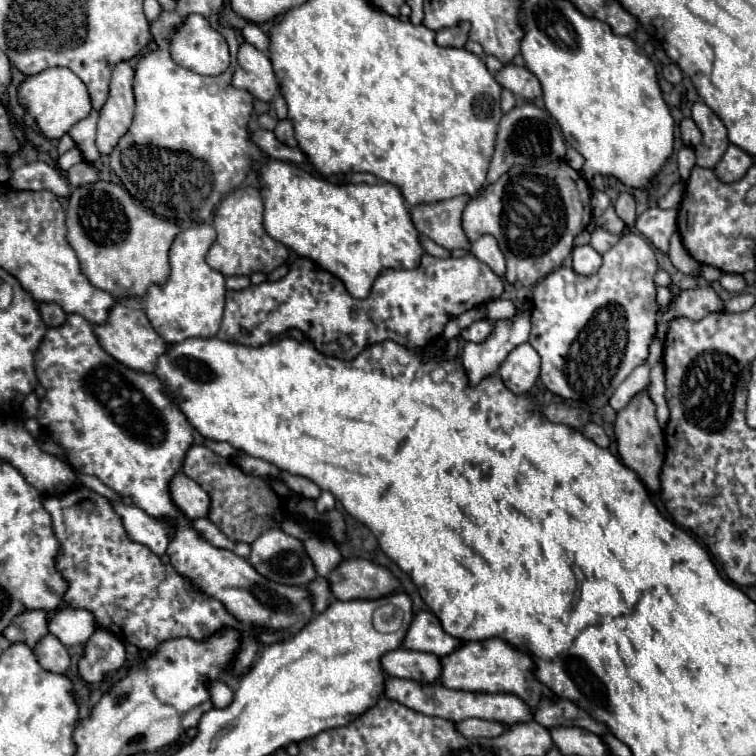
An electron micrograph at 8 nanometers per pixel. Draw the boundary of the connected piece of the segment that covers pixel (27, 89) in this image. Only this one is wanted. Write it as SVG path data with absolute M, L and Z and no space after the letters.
M48 67L42 73L26 77L26 81L18 85L18 95L20 103L36 119L48 139L60 139L74 123L84 119L92 109L86 85L66 67Z

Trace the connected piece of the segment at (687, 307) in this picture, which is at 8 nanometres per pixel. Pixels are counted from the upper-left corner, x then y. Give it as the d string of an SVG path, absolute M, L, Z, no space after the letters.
M708 285L708 287L694 287L688 291L682 291L680 297L676 297L668 311L662 315L660 323L658 323L658 337L664 341L666 331L668 331L668 323L674 317L690 317L690 319L702 319L708 313L716 313L716 311L724 311L724 301L718 297L718 293Z

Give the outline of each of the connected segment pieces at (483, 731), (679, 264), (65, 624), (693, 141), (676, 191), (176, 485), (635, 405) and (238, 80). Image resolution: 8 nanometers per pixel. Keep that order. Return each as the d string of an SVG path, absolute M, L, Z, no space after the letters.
M464 719L454 723L456 731L464 737L498 737L506 731L506 727L502 723L494 723L494 721L484 721L484 719Z
M674 233L672 239L670 239L668 257L670 257L670 261L674 263L674 267L680 269L680 271L684 271L684 273L698 273L698 271L702 269L702 265L700 265L696 259L692 259L690 253L684 249L678 233Z
M62 607L50 617L50 633L56 635L64 645L80 645L86 643L92 633L98 629L96 619L86 609Z
M682 119L682 123L680 123L680 137L682 137L684 145L696 147L700 143L700 139L702 139L702 133L700 133L700 129L696 127L696 123L692 119Z
M681 183L675 184L668 193L657 201L657 204L662 209L678 208L682 200L682 194L685 186Z
M178 473L170 483L170 495L176 507L180 507L190 519L208 517L210 497L208 493L184 473Z
M648 389L636 393L630 403L618 411L616 423L614 423L614 433L616 433L616 443L618 443L618 453L624 461L624 465L628 465L630 469L634 469L638 473L638 477L642 479L642 483L652 491L658 493L660 489L660 469L662 469L662 461L664 461L664 435L662 429L656 421L656 405L652 403Z
M242 43L238 51L238 67L232 77L236 89L252 93L260 101L270 101L278 91L276 75L266 53L258 51L250 43Z

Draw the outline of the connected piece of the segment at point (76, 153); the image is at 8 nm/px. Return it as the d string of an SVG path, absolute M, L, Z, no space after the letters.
M72 147L70 151L66 151L60 159L58 159L58 167L62 169L62 171L68 171L72 165L76 165L76 163L80 163L84 157L82 157L82 153L80 153L80 149L78 147Z

